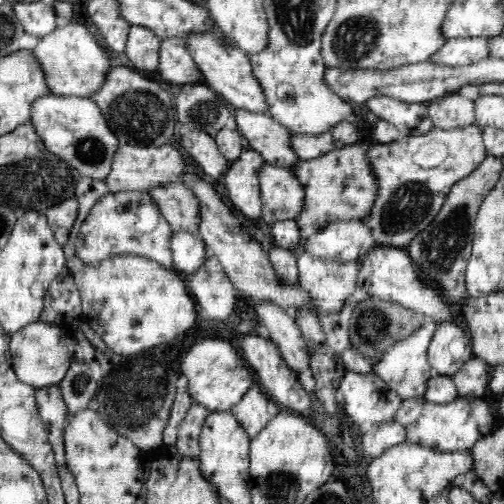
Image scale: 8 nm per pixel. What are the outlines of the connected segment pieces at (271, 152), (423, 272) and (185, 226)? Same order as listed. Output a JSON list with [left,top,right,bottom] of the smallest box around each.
[[233,108,300,170],[406,156,503,310],[148,181,199,233]]

